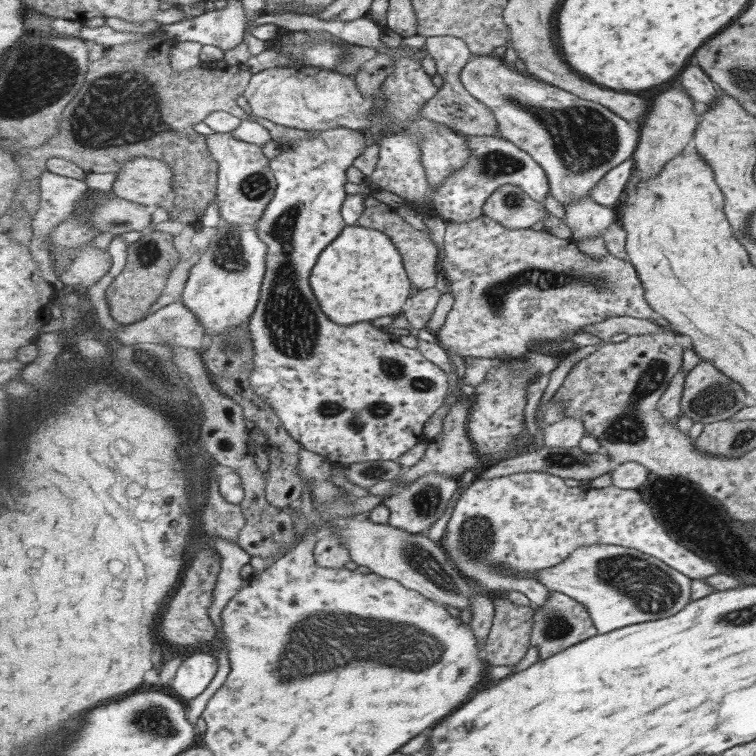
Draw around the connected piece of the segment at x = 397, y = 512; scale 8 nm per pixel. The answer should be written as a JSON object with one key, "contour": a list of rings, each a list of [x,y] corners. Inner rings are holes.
{"contour":[[[439,472],[425,474],[423,478],[419,478],[417,482],[410,484],[409,489],[395,489],[395,483],[397,483],[397,480],[381,481],[376,486],[370,487],[369,494],[386,496],[383,504],[391,509],[391,518],[388,523],[395,528],[413,532],[413,534],[427,532],[431,528],[431,524],[435,524],[445,514],[449,502],[460,490],[460,483],[457,479],[451,478],[451,476],[443,476]]]}

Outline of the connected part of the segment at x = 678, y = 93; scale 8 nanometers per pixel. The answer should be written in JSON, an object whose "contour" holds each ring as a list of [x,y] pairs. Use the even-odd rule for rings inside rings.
{"contour":[[[673,82],[667,92],[659,94],[655,102],[650,102],[650,110],[640,125],[640,143],[634,156],[638,169],[637,180],[649,182],[657,178],[665,164],[680,156],[683,148],[687,148],[687,144],[695,138],[700,120],[701,114],[697,110],[697,105],[679,82]]]}

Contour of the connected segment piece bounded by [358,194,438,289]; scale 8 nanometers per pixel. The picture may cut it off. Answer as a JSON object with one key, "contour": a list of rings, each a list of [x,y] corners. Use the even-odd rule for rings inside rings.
{"contour":[[[370,194],[365,199],[365,211],[363,211],[358,224],[365,228],[381,230],[381,232],[385,232],[393,239],[393,243],[403,255],[405,268],[407,274],[409,274],[410,281],[413,282],[413,286],[420,289],[430,289],[437,284],[437,268],[435,268],[438,255],[437,246],[433,243],[433,240],[429,240],[427,232],[415,228],[407,220],[401,218],[395,207],[381,202],[377,197]]]}

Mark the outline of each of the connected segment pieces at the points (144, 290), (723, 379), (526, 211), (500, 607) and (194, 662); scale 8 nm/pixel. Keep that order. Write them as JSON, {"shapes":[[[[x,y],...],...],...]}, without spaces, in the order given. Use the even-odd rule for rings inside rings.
{"shapes":[[[[152,231],[141,240],[129,246],[129,262],[125,264],[123,274],[107,288],[107,300],[110,303],[112,318],[118,323],[129,325],[145,318],[147,312],[157,308],[157,300],[163,294],[169,274],[180,266],[181,254],[173,246],[173,236],[167,232]]],[[[700,360],[700,362],[688,372],[685,393],[683,396],[682,412],[689,416],[695,423],[704,426],[728,420],[735,417],[740,410],[745,408],[744,387],[730,376],[725,375],[711,360]]],[[[508,184],[498,188],[485,203],[483,214],[509,228],[531,228],[544,220],[544,228],[562,239],[573,238],[573,230],[566,220],[559,219],[547,211],[544,204],[537,202],[525,189]]],[[[495,597],[492,630],[485,652],[490,666],[518,665],[529,652],[533,631],[533,615],[537,607],[518,606],[508,598]]],[[[197,653],[182,661],[169,688],[189,702],[207,690],[217,672],[219,662],[216,654]]]]}

